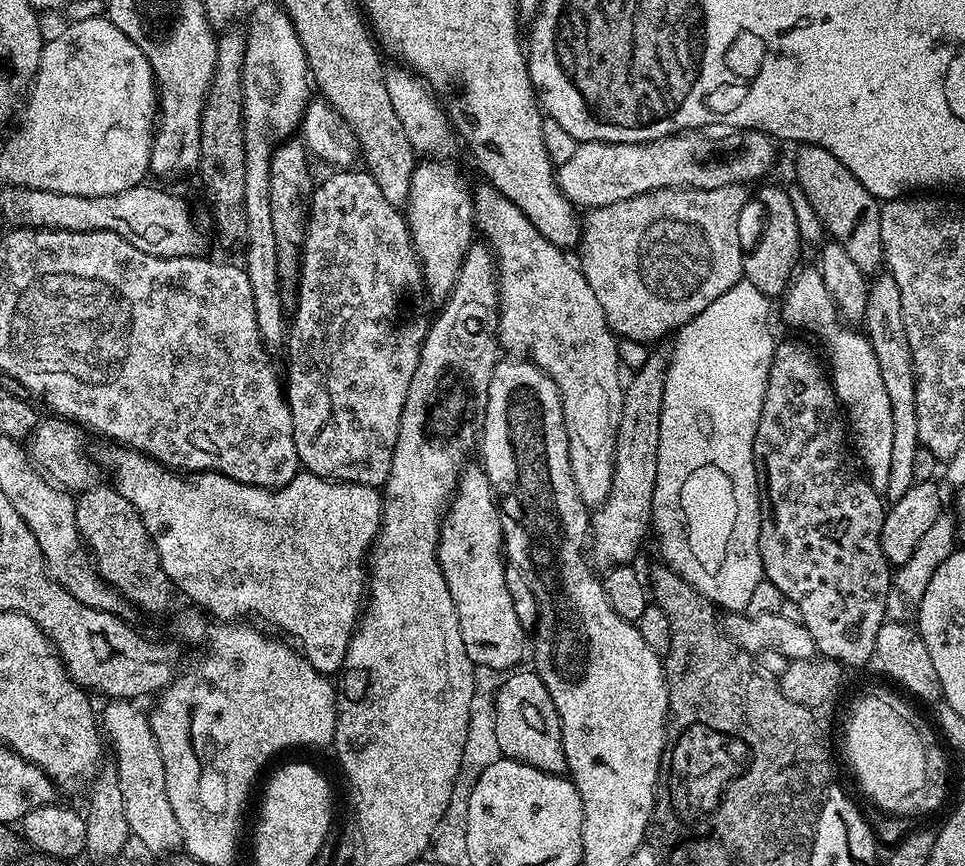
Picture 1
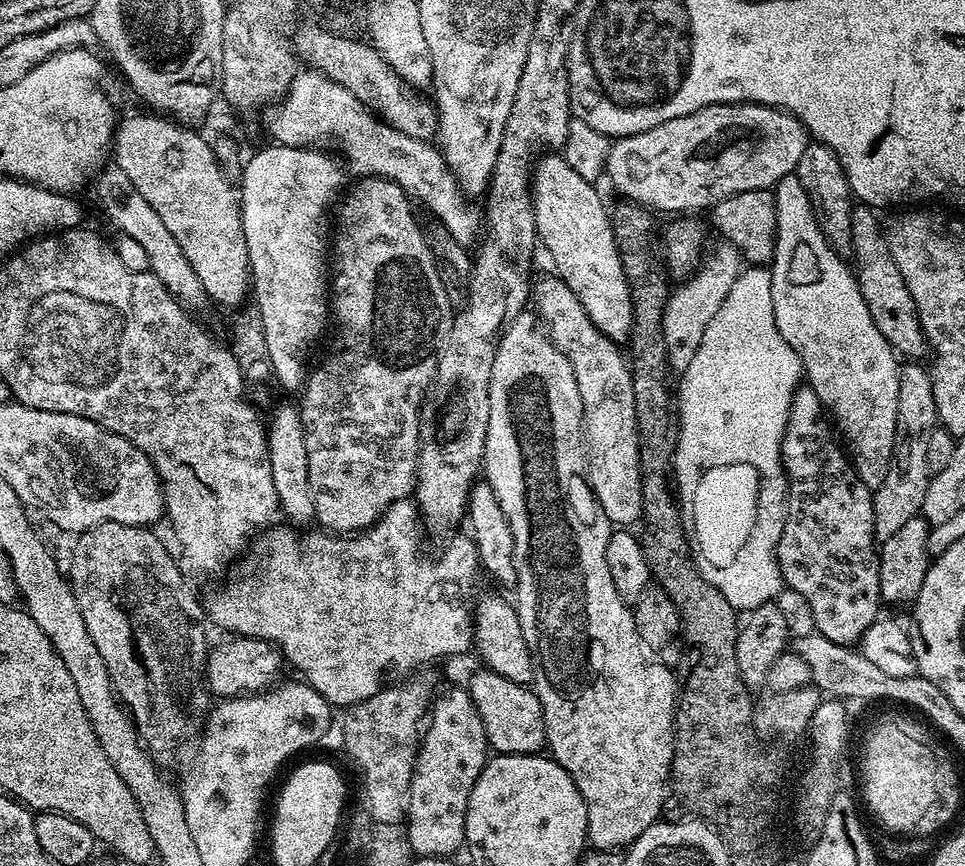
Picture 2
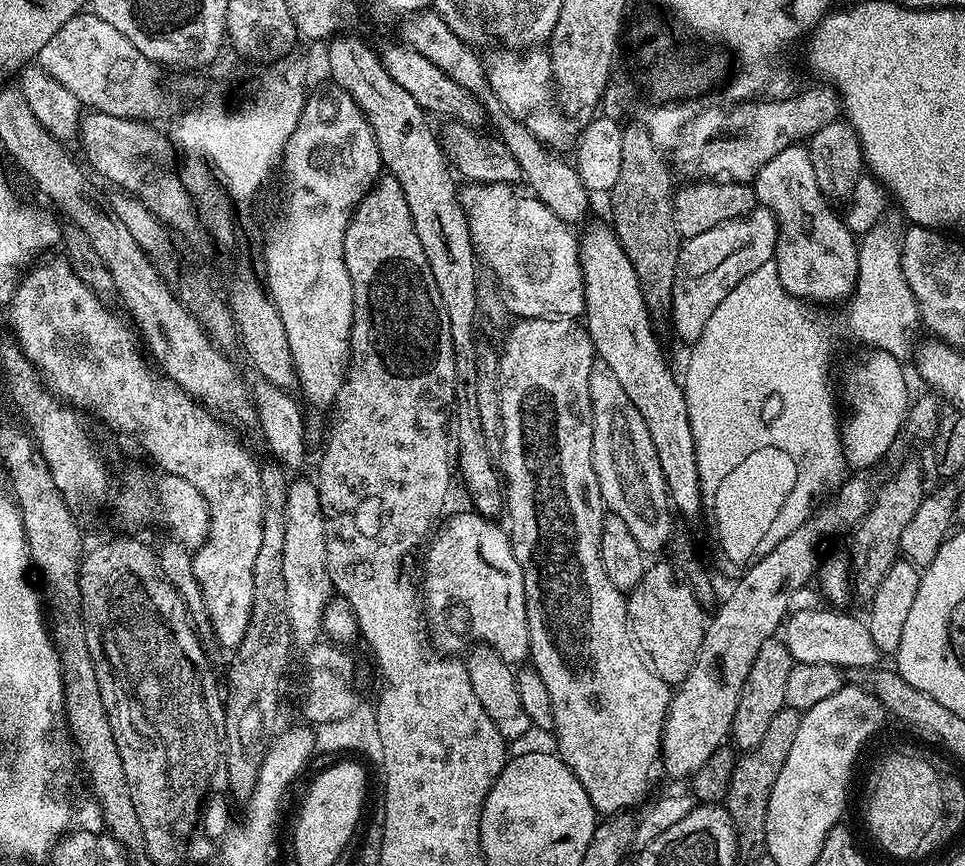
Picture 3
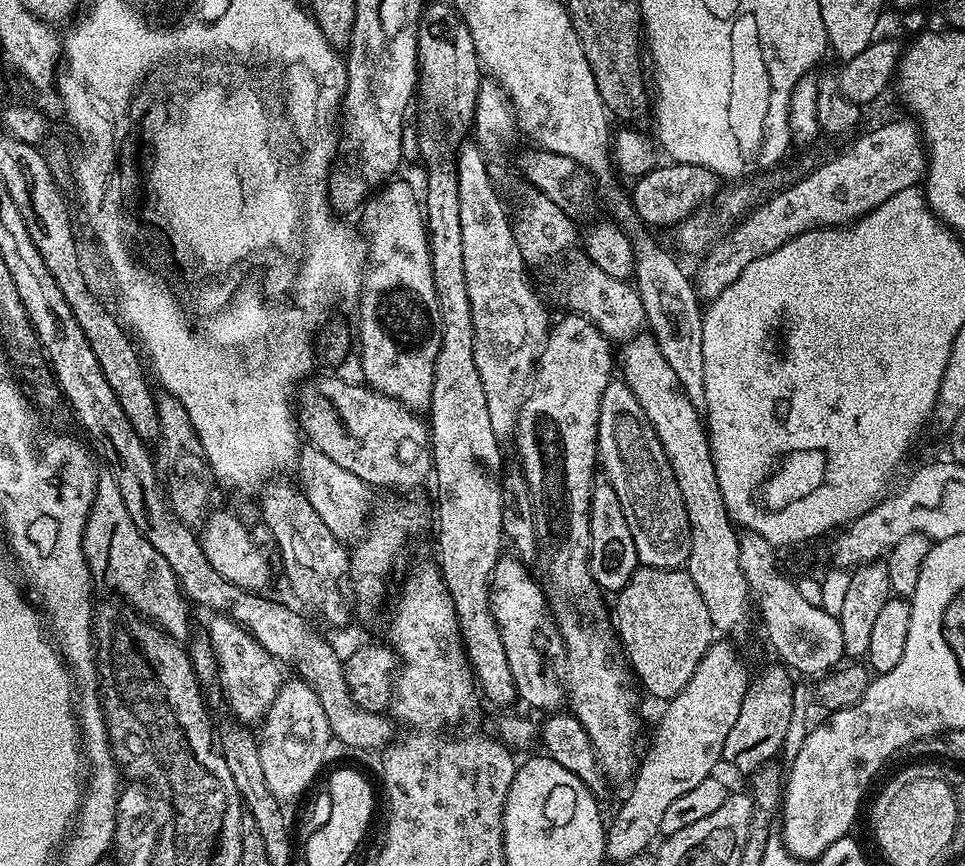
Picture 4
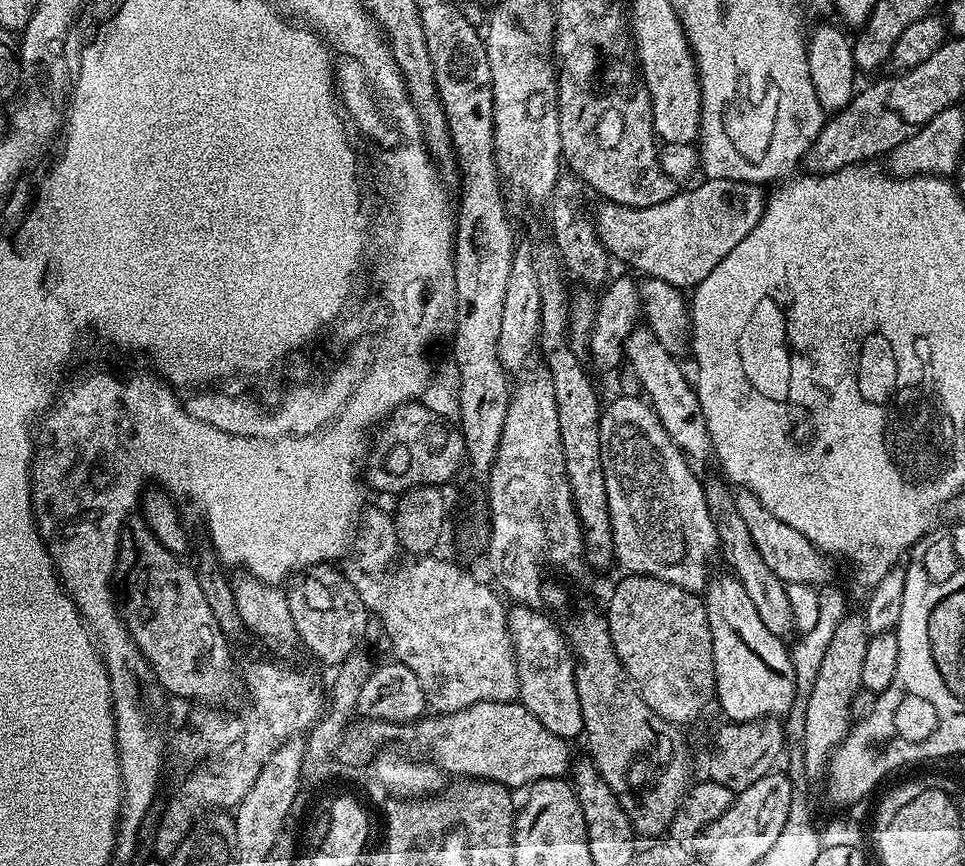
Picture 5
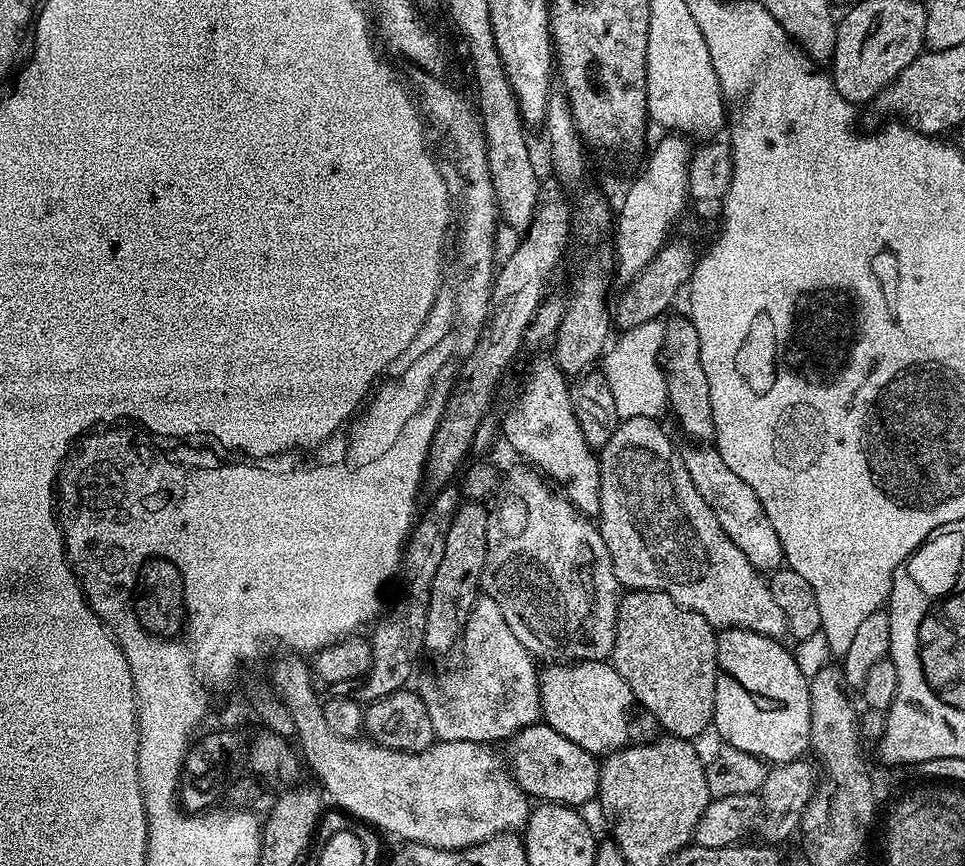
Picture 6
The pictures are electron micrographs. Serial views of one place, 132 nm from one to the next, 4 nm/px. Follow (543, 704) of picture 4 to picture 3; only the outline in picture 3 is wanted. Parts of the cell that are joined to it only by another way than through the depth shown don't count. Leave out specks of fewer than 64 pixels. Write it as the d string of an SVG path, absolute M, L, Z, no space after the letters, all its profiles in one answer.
M475 510L467 511L456 512L452 517L449 515L435 529L437 532L436 537L435 532L431 537L432 545L423 549L422 600L427 612L426 628L432 631L431 647L444 654L456 654L459 648L464 650L479 643L488 644L512 666L523 665L529 659L530 630L526 618L524 575L522 566L518 566L518 558L514 558L512 537L496 525L495 519L481 516Z

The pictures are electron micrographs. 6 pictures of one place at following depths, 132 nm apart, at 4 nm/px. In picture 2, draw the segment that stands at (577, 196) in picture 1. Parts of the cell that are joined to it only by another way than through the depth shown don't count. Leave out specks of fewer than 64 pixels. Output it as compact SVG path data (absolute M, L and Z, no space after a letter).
M715 104L714 106L706 106L694 114L686 114L682 118L670 118L670 122L662 122L662 126L654 126L642 134L619 137L613 143L610 154L608 155L606 180L612 183L613 190L620 195L617 197L623 198L625 201L633 204L640 204L643 208L655 210L657 213L700 214L696 212L702 211L703 208L704 211L710 210L715 204L722 202L726 198L730 198L734 194L742 194L746 190L775 189L776 183L779 180L795 173L798 161L802 159L802 150L806 150L809 142L808 131L802 126L800 119L790 115L789 112L782 111L781 108L771 108L765 104Z

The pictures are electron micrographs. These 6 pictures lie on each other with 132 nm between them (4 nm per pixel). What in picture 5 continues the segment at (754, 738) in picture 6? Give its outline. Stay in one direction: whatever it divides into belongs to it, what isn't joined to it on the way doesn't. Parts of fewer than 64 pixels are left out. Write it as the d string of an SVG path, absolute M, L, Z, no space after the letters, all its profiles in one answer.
M735 574L727 575L713 575L702 593L714 654L715 703L720 703L729 721L738 724L760 722L763 716L784 718L797 696L789 645L766 630L746 586Z

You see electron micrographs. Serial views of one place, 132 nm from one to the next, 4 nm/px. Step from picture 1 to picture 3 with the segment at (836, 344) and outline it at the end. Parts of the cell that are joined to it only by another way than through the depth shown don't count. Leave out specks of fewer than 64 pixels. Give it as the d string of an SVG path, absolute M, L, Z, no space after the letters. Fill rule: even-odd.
M803 143L791 144L786 150L774 154L774 158L770 158L770 162L766 162L766 166L756 175L754 187L757 205L769 208L776 215L780 227L774 263L785 290L817 306L828 306L826 304L832 304L835 300L847 301L856 288L858 278L858 240L848 229L847 223L841 217L840 220L836 217L832 209L835 207L818 186L818 177L814 174L807 147ZM872 350L867 353L844 376L844 396L842 392L843 416L840 426L840 440L844 444L844 456L854 470L872 470L876 463L901 439L904 419L908 416L910 395L908 396L908 376L899 359L888 352Z

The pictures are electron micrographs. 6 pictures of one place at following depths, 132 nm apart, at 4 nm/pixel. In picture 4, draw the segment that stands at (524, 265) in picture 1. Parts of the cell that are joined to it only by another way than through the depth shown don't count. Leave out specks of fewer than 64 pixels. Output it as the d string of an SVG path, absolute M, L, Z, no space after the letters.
M612 379L602 394L596 451L603 475L607 476L610 486L614 486L618 502L622 502L622 510L626 510L626 522L630 522L630 534L634 534L634 546L638 550L641 565L646 568L683 569L690 554L690 522L686 518L682 493L678 490L678 482L674 482L674 470L670 470L670 462L662 450L662 442L658 442L658 434L654 434L654 426L650 426L650 418L642 414L638 398L634 398L623 379Z

